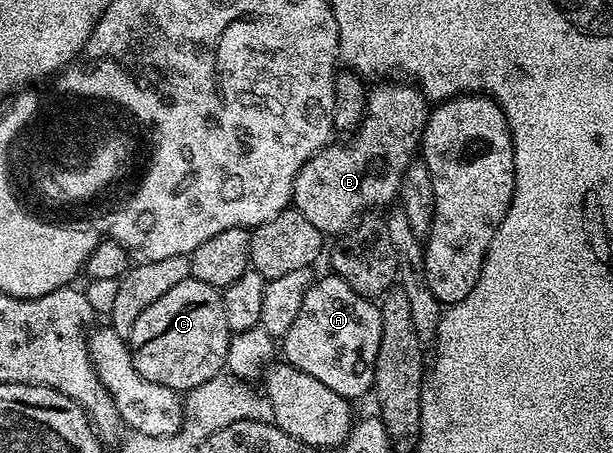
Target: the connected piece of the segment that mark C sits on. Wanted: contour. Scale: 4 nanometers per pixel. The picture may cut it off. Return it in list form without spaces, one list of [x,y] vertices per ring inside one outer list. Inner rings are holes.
[[[191,278],[180,282],[180,286],[172,286],[168,294],[156,298],[156,302],[136,318],[128,343],[136,370],[140,370],[148,382],[185,394],[223,375],[231,335],[228,318],[224,318],[221,291]]]

